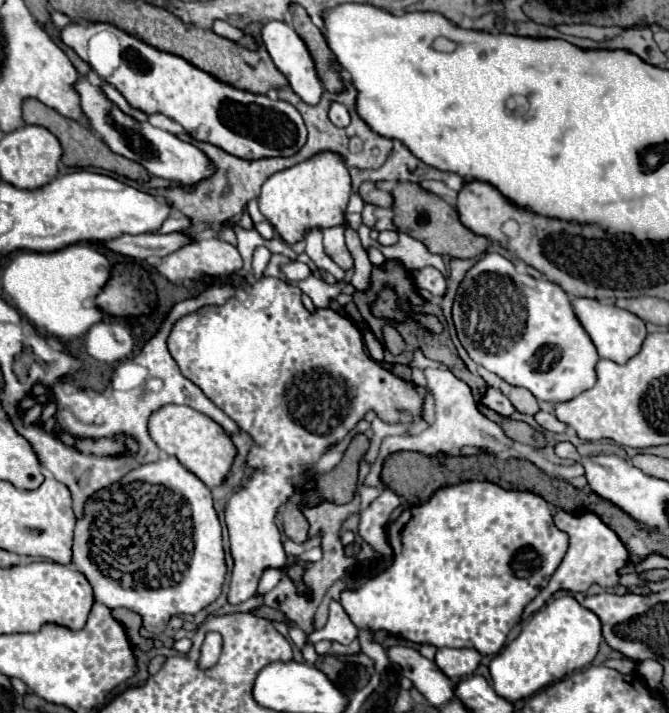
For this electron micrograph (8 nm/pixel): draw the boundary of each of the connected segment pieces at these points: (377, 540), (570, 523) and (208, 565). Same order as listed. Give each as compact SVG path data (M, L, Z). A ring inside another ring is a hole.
M385 489L365 511L361 511L361 519L359 519L359 529L357 535L371 545L373 551L377 551L383 559L391 557L391 547L385 541L385 525L391 517L391 513L401 505L401 499Z
M557 511L555 513L555 525L565 531L569 535L569 551L563 559L563 563L557 567L557 571L553 573L553 577L549 579L547 587L539 591L539 595L527 605L523 617L529 619L531 613L535 613L537 609L541 609L545 605L545 601L561 589L567 589L571 593L581 593L587 591L593 583L599 583L601 587L613 587L619 581L619 569L625 567L627 559L629 559L629 551L623 545L623 541L617 537L617 533L613 529L609 529L595 513L587 511L587 513L567 513L567 511Z
M173 457L141 465L87 499L83 515L75 525L71 563L91 583L97 603L103 603L109 609L131 609L141 615L147 631L161 633L173 615L199 613L221 595L227 565L213 497L205 483L185 471Z

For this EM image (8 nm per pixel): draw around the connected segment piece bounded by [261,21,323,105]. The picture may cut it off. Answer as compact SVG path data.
M267 21L261 29L261 41L263 41L265 49L269 51L275 67L287 77L291 91L307 105L315 105L321 99L323 85L315 73L315 65L313 65L313 59L305 47L305 43L301 43L301 39L293 31L293 27L289 27L289 23L285 23L285 21Z

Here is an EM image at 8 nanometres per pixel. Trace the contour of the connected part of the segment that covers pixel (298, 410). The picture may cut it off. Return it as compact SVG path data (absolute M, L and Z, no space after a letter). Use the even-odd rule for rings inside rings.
M261 277L255 281L243 301L231 297L223 305L211 305L183 315L175 321L167 347L181 373L227 413L241 431L253 437L247 465L253 467L255 473L225 505L229 553L233 557L227 603L239 605L255 595L257 581L265 569L285 567L287 555L275 525L275 515L297 487L305 483L305 475L317 467L319 457L327 453L331 445L343 441L369 409L387 423L419 419L423 391L373 361L363 345L361 333L347 317L333 309L317 309L315 313L309 313L301 303L301 289L279 277Z

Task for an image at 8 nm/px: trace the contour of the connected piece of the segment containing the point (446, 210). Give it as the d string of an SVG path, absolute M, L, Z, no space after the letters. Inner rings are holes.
M395 183L391 195L393 195L393 213L395 213L393 225L397 227L397 231L407 233L409 237L421 241L431 253L469 259L469 257L479 257L487 249L489 239L479 237L473 231L469 231L465 225L461 225L455 207L447 205L441 197L427 193L417 183Z

